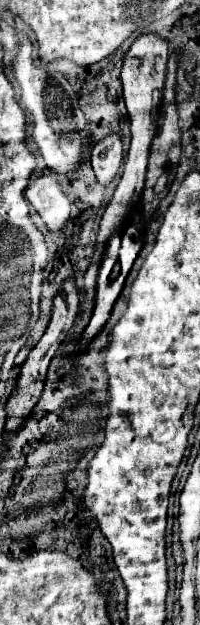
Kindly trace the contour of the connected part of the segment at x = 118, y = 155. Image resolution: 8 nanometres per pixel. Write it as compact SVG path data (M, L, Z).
M108 134L92 148L92 168L96 172L96 178L100 184L108 184L122 164L122 136L120 134Z

